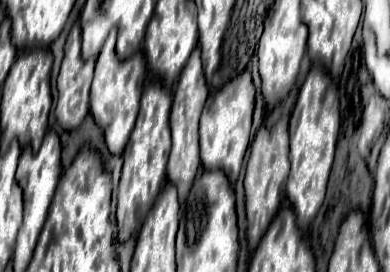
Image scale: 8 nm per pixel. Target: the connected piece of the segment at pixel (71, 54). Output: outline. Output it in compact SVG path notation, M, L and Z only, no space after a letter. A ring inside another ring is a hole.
M78 22L68 34L66 54L62 60L60 76L58 76L58 104L56 104L56 120L62 128L72 130L78 128L88 114L88 98L90 98L90 82L94 72L94 60L84 60L80 54L80 28Z

